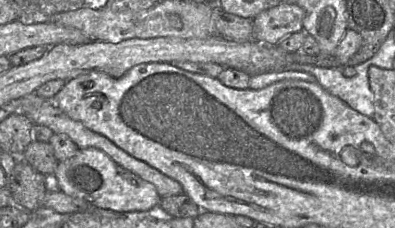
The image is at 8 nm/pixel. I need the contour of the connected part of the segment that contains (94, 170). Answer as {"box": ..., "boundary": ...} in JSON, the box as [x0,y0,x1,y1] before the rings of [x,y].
{"box":[49,147,161,212],"boundary":[[[93,147],[79,149],[73,157],[59,162],[54,174],[49,178],[52,180],[52,185],[55,188],[83,202],[87,206],[94,206],[102,210],[115,212],[147,211],[154,206],[160,205],[161,201],[161,196],[153,184],[123,168],[105,152]]]}

